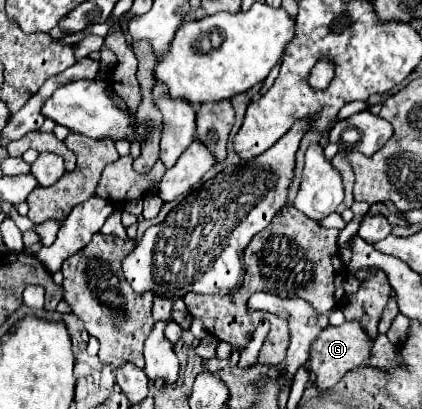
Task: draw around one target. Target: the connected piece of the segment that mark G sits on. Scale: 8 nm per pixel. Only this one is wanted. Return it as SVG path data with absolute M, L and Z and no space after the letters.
M345 322L339 328L327 326L319 338L311 344L309 348L309 360L307 360L307 370L313 376L313 384L319 392L331 390L349 370L357 366L365 366L369 362L369 352L371 352L371 340L361 328L359 322Z

